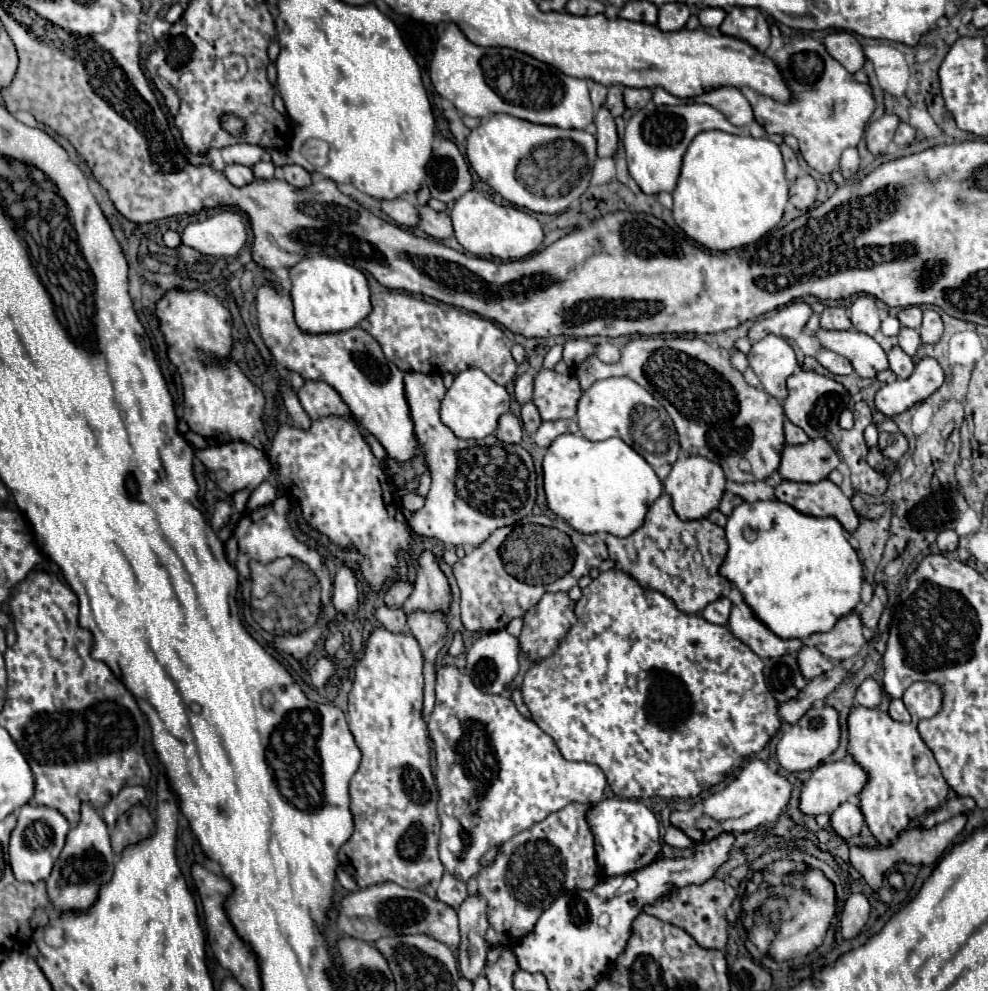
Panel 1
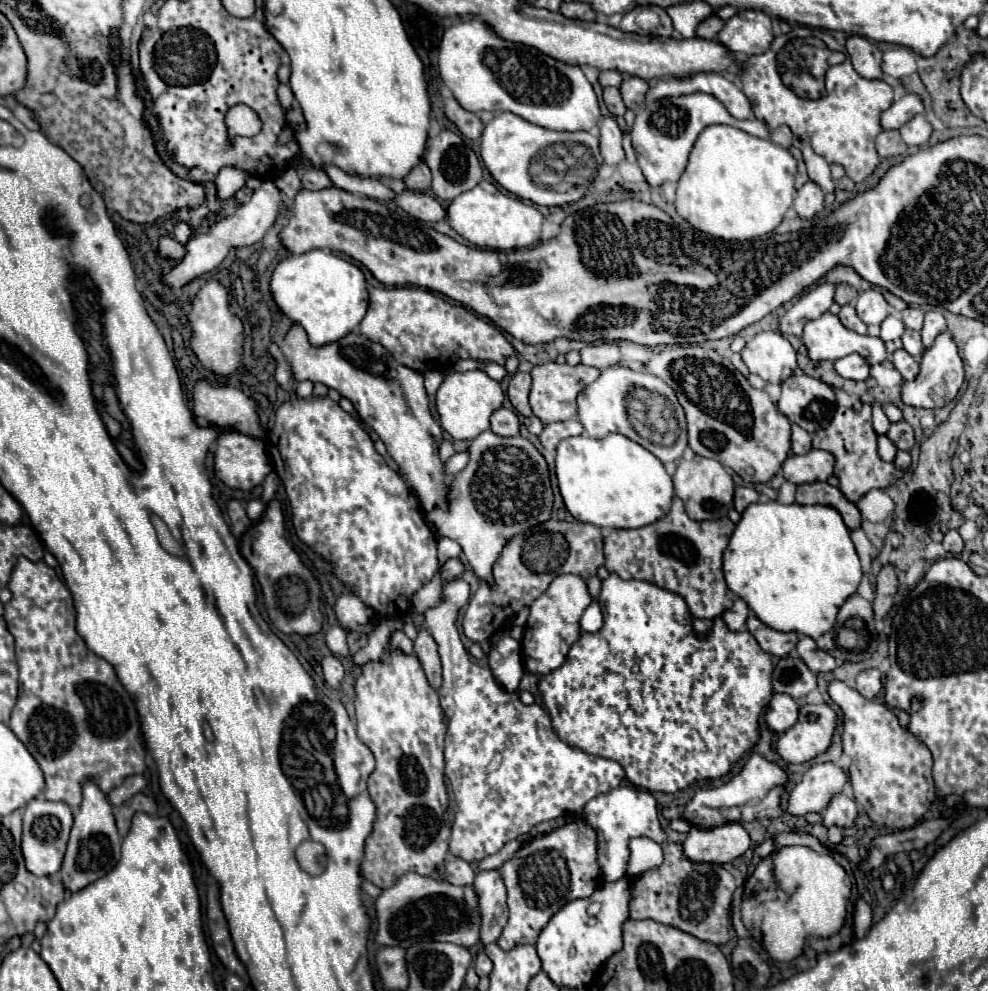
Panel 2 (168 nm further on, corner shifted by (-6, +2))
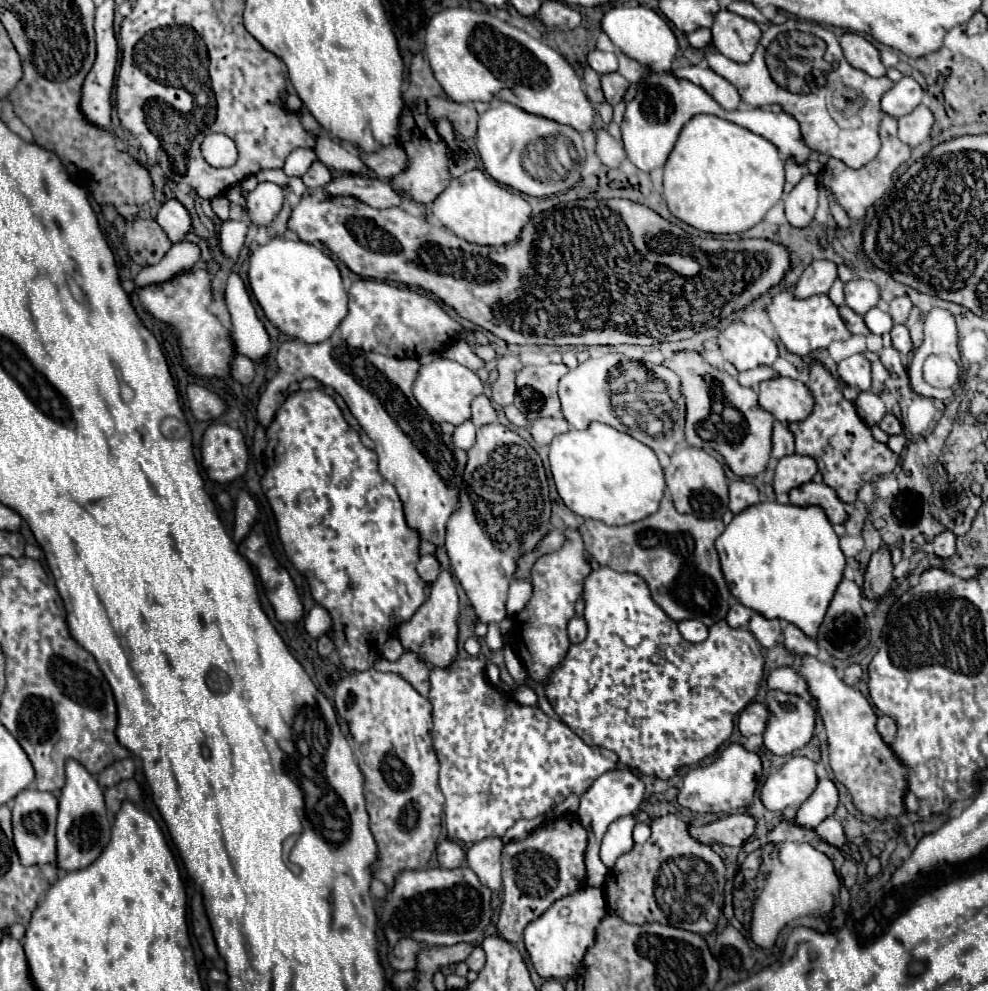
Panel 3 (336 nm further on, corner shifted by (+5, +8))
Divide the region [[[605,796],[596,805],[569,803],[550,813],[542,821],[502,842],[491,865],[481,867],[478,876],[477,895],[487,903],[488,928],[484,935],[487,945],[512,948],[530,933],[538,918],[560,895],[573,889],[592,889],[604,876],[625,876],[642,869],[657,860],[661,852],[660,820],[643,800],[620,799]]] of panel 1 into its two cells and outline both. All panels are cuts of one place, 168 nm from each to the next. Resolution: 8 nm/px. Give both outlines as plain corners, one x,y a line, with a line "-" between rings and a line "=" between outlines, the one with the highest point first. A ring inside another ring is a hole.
605,796
596,805
591,805
586,819
594,837
596,858
602,875
614,877
633,874
657,860
661,852
660,820
643,800
620,799
=
569,803
566,807
560,809
560,811
556,811
554,813
550,813
546,818
542,819
542,821
538,821
538,823
534,823
532,827
526,829
520,833
511,837
511,839
507,839
506,842
502,842
498,848
498,854
491,865
487,867
481,867
478,876
477,876
477,883
478,883
478,891
477,895
482,897
482,900
485,900
487,903
487,920
488,920
488,928
484,935
484,940
486,941
487,945
502,945
506,946
506,948
512,948
515,946
517,942
520,942
520,939
525,937
528,933
530,933
531,929
536,925
538,918
542,915
542,912
546,910
549,905
556,900
556,898
560,897
560,895
571,891
573,889
582,889
582,890
589,890
592,889
603,877
602,872
600,871
600,864
598,864
598,860
596,858
596,851
595,844
594,844
594,837
593,833
588,826
586,814
588,810
590,810
591,805
588,803

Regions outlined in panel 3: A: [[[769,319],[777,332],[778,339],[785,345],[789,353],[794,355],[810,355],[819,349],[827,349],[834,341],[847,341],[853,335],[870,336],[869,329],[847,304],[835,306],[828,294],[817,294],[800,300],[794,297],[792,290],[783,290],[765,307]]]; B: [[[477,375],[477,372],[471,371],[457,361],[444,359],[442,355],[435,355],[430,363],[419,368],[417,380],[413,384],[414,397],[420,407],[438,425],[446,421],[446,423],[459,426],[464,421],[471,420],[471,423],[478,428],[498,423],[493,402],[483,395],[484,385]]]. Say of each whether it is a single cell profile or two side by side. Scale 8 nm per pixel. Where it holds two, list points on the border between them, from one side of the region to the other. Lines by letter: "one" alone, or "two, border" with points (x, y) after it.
A: two, border (838, 306), (837, 311), (840, 318), (852, 333)
B: two, border (482, 394), (479, 394), (470, 403), (470, 419)

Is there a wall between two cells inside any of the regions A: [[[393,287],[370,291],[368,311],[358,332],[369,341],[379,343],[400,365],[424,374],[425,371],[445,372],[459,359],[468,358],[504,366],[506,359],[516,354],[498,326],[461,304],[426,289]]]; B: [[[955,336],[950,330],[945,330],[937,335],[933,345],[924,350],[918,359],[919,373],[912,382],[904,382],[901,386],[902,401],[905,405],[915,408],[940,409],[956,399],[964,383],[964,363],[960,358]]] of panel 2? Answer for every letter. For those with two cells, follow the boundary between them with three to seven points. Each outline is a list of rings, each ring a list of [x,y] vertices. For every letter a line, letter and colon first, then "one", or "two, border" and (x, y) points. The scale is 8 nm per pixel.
A: one
B: one

